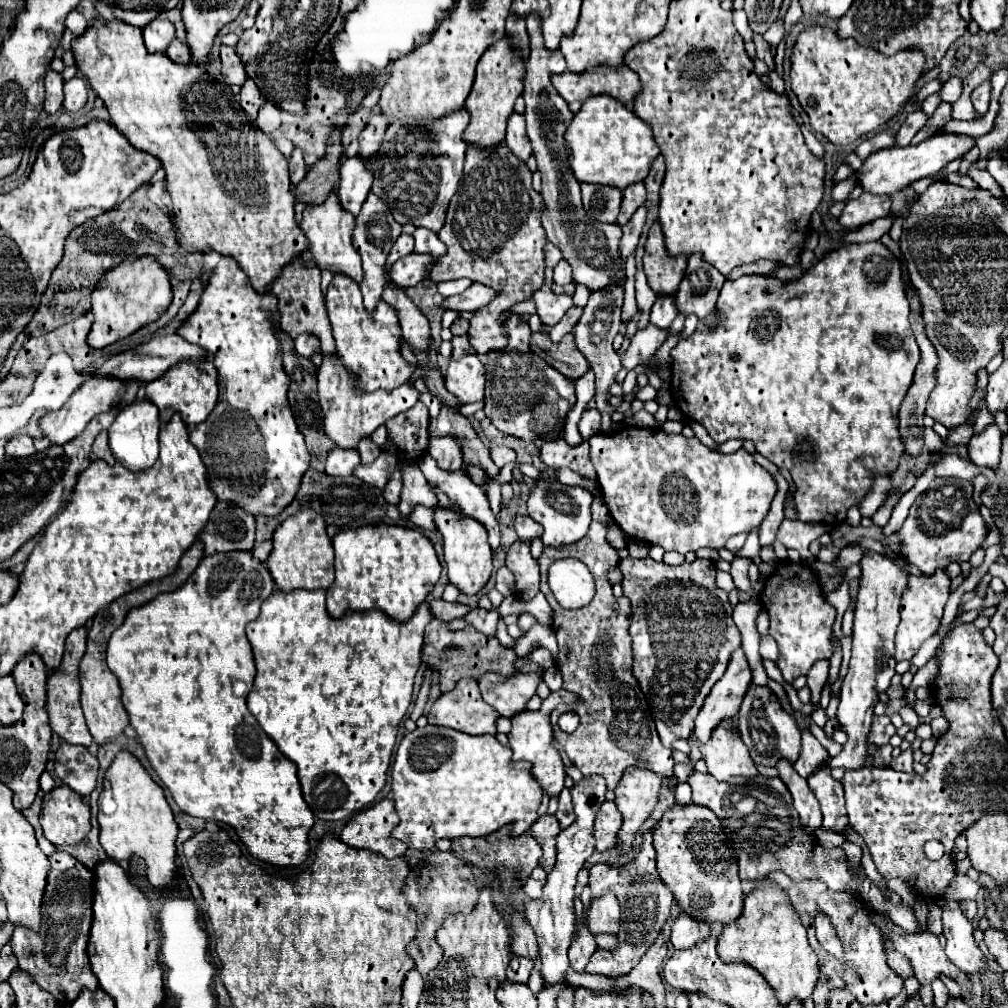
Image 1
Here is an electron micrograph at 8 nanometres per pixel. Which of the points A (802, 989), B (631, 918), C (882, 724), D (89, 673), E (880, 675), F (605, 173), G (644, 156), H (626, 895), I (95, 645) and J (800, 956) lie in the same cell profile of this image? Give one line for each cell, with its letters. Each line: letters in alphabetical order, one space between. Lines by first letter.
A J
B H
C
D I
E
F G

